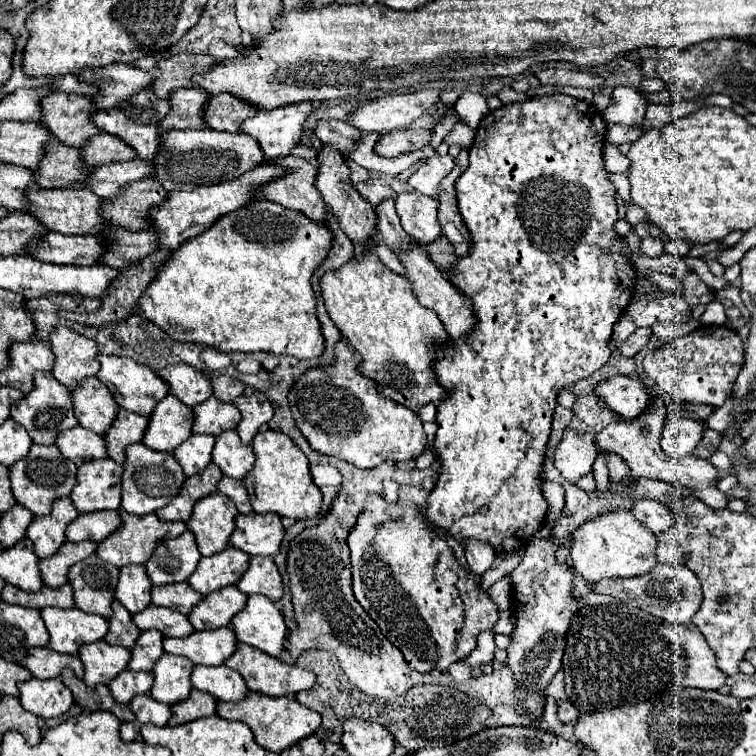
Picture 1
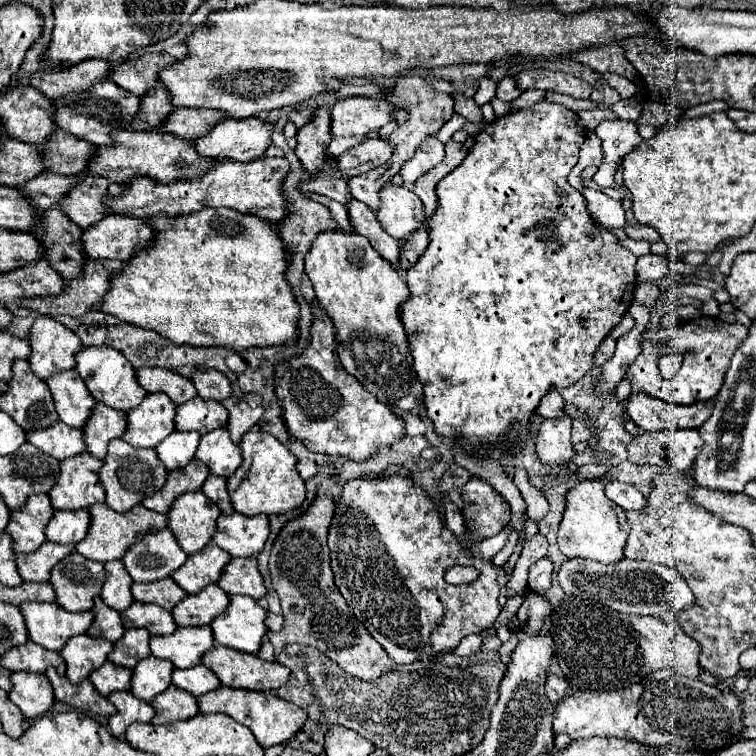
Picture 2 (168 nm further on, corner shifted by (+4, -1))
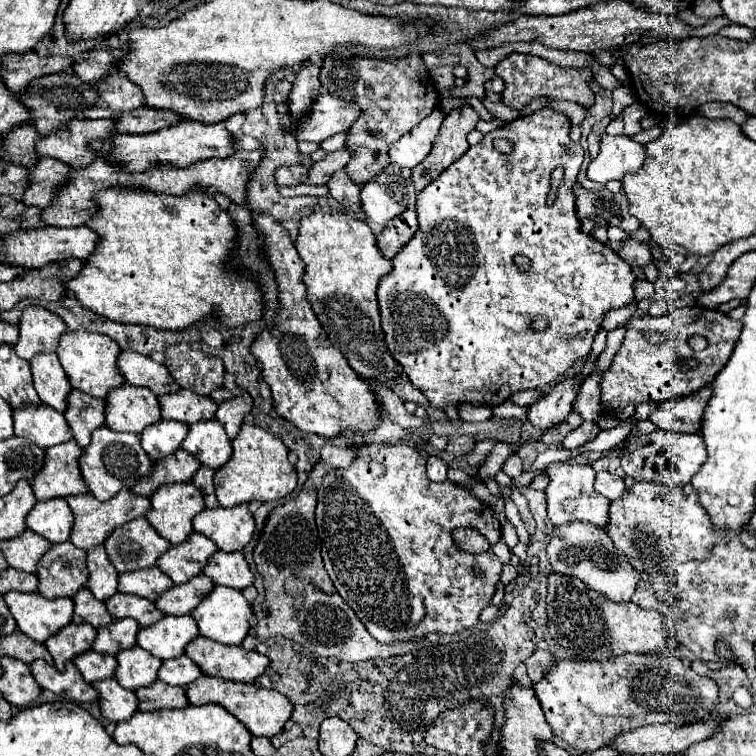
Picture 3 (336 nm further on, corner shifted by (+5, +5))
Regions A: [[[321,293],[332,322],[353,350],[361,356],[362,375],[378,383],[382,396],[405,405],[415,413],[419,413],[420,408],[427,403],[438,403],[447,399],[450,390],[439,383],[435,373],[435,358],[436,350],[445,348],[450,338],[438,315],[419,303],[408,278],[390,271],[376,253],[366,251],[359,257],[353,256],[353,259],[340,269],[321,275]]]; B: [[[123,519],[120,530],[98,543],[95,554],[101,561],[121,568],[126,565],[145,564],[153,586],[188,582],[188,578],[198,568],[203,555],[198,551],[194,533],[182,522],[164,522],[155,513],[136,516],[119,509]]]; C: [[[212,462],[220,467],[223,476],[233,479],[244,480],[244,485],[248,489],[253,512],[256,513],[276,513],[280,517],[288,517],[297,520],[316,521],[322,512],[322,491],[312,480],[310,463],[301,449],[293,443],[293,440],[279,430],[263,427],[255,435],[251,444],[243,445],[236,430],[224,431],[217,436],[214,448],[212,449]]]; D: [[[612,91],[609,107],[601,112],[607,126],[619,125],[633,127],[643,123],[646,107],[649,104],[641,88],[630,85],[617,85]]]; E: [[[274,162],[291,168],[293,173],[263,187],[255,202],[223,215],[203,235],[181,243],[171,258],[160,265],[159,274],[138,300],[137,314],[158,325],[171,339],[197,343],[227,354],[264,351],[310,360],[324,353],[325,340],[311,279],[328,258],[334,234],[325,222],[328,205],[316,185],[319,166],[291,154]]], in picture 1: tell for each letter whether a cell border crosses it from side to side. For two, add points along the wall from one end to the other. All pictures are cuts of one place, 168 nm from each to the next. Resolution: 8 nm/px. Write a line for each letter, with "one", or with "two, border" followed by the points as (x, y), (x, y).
A: one
B: two, border (186, 527), (178, 536), (164, 538), (155, 547), (146, 563)
C: two, border (251, 444), (255, 460), (253, 466), (243, 479)
D: one
E: two, border (256, 200), (274, 200), (287, 208), (299, 210), (312, 219), (324, 222)

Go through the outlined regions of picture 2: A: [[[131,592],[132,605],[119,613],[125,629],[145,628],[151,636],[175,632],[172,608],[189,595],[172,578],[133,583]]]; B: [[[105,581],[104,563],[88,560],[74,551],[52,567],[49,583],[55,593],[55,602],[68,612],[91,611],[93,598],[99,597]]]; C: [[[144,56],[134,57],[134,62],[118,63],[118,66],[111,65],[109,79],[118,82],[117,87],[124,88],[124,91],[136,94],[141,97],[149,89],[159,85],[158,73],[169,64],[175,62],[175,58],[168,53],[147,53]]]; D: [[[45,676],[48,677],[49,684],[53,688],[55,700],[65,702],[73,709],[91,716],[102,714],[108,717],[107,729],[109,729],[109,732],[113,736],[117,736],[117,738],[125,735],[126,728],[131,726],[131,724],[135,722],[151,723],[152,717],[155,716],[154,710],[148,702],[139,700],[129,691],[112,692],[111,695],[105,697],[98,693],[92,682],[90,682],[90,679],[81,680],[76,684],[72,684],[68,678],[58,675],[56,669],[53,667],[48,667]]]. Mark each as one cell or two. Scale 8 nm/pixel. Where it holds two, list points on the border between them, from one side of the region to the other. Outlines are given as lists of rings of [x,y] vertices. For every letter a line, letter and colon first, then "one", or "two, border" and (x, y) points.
A: two, border (133, 600), (157, 604), (170, 611)
B: one
C: one
D: two, border (107, 697), (115, 707), (115, 711), (108, 717)

